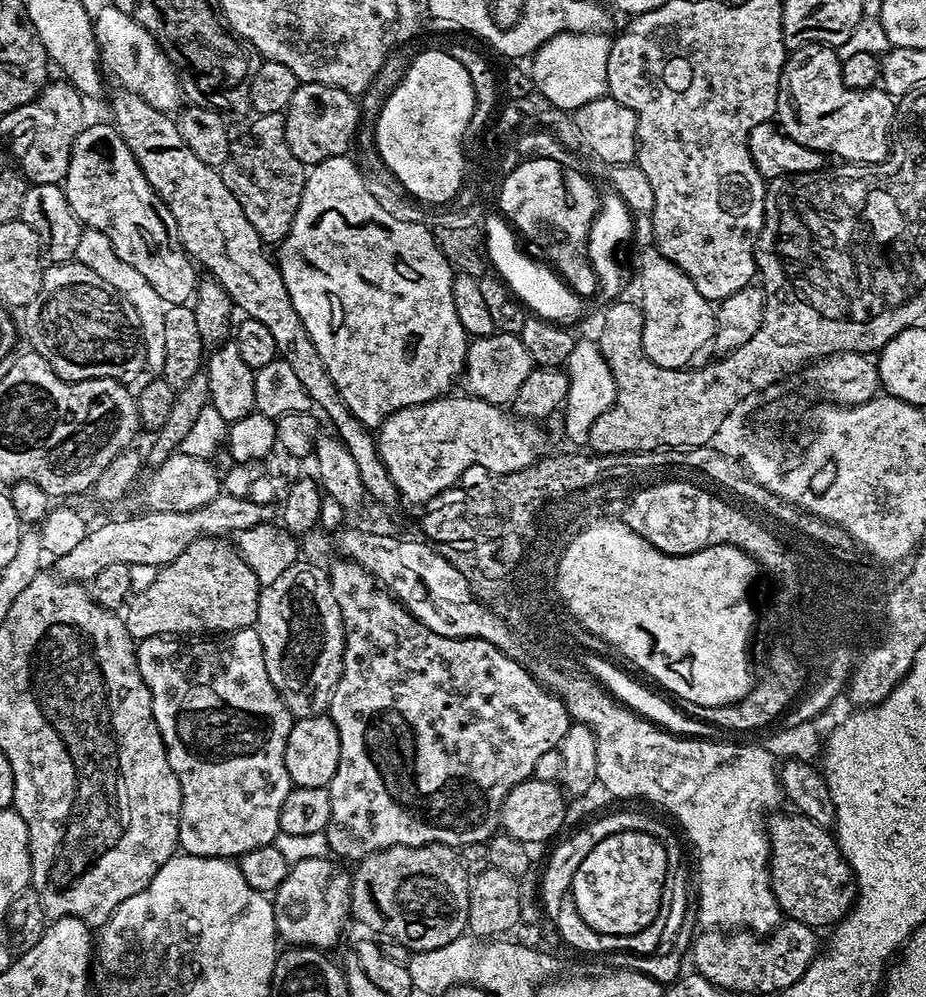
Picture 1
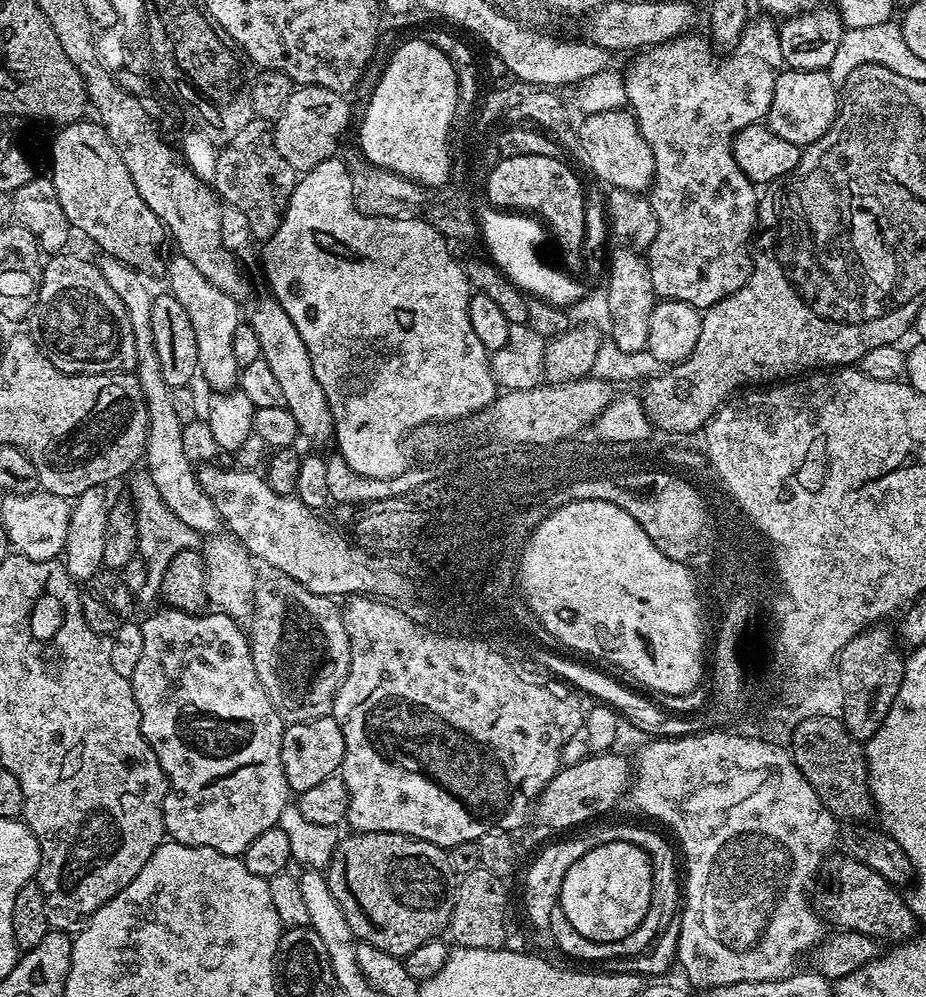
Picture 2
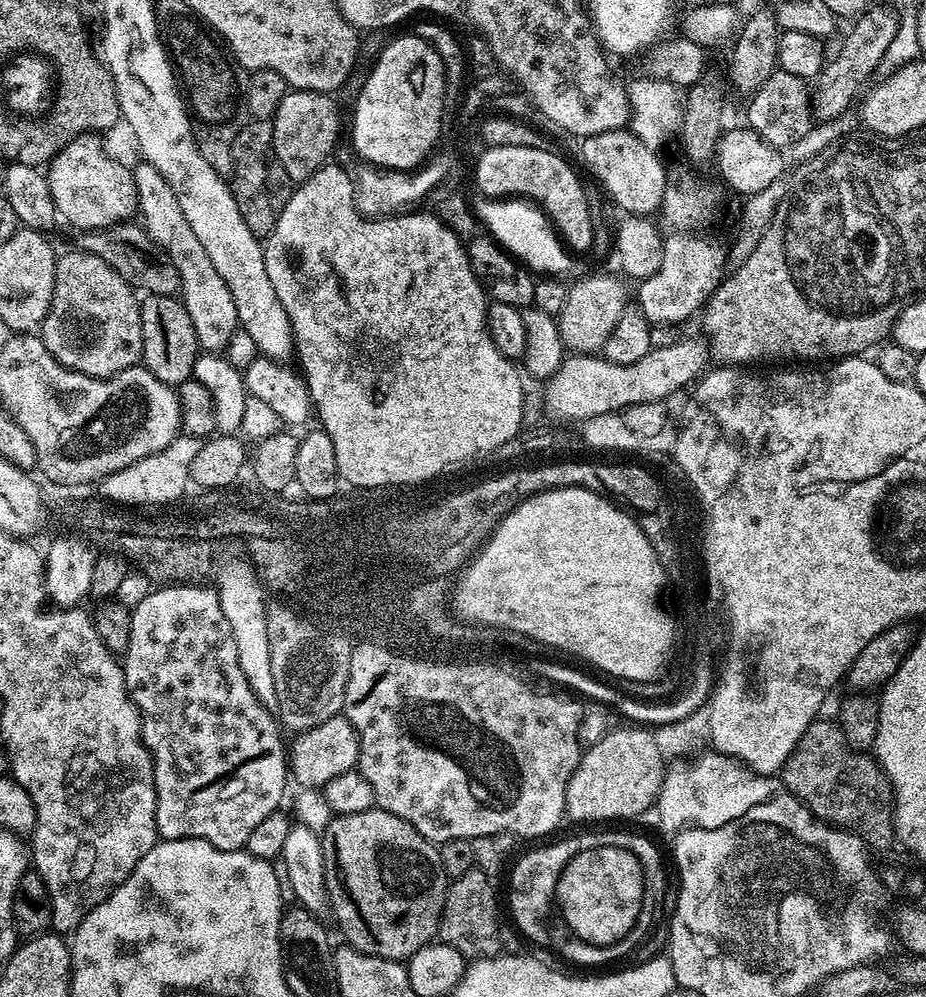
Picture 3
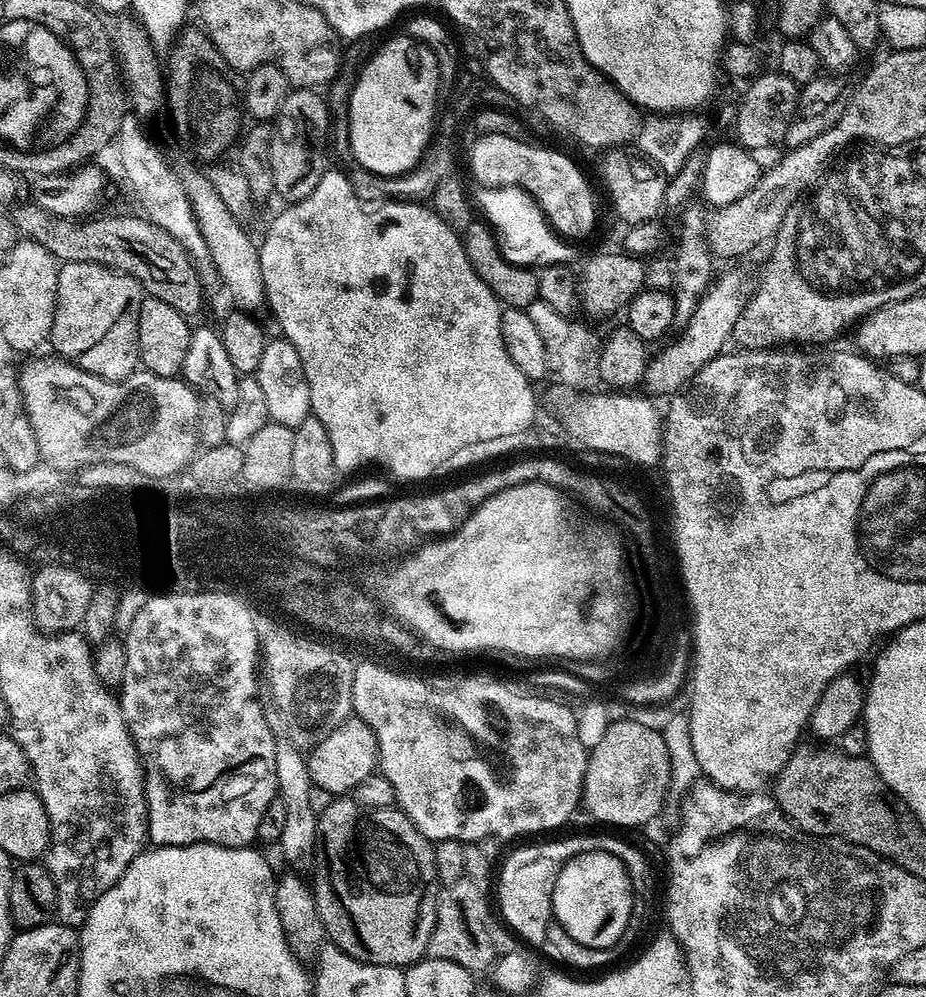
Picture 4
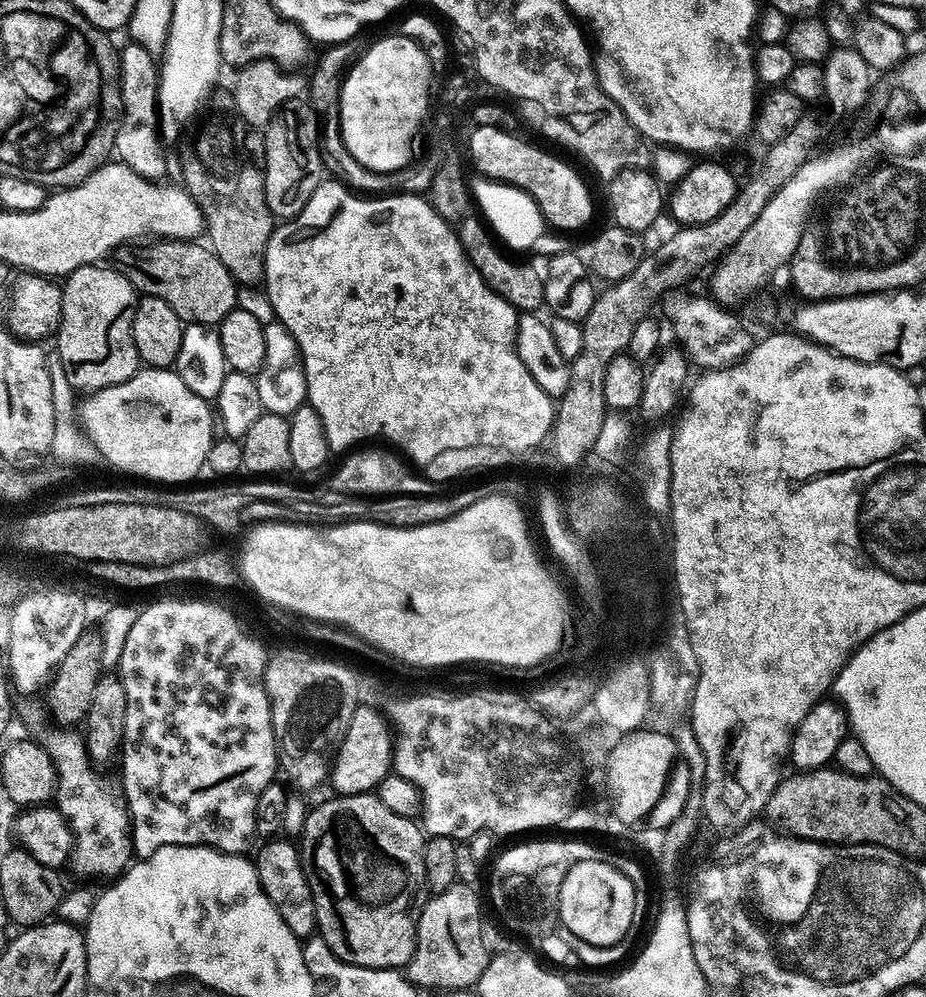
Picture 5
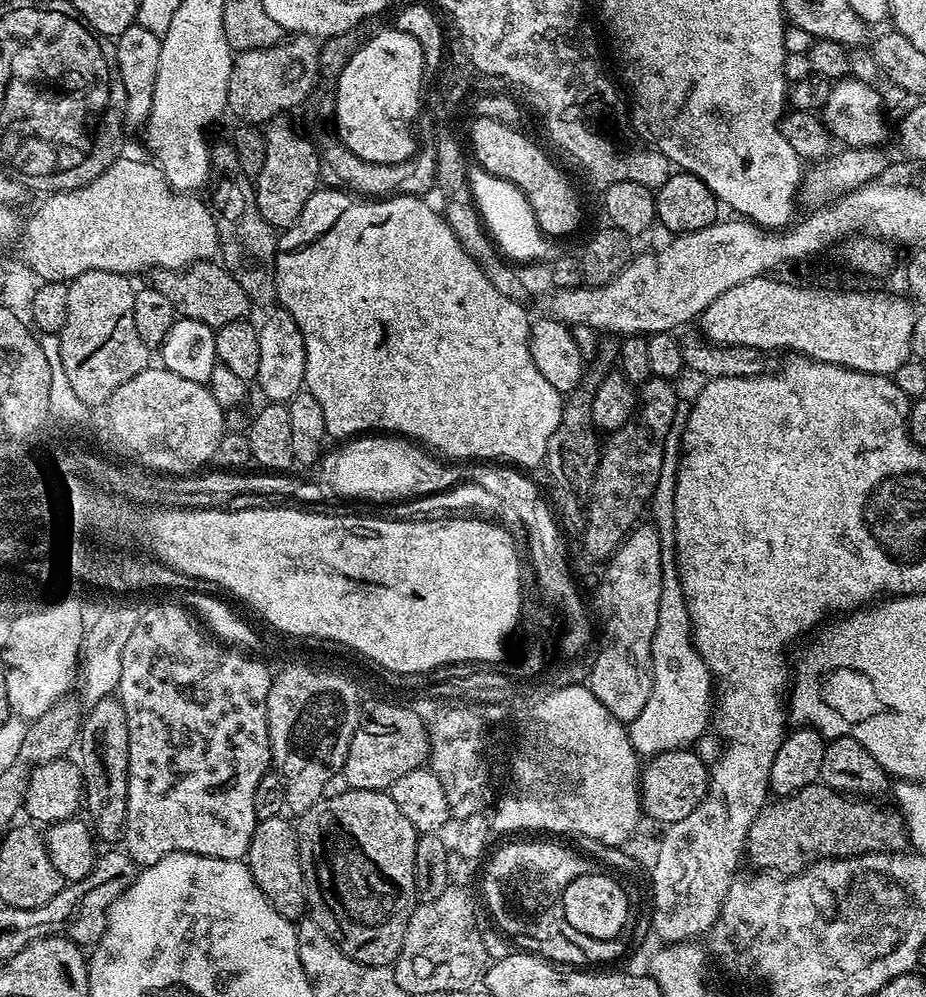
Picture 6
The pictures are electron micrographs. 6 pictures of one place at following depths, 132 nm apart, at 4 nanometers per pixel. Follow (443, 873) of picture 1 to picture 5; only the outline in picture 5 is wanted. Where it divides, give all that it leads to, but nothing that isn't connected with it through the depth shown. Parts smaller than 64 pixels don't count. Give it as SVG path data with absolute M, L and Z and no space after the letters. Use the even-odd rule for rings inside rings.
M363 792L353 796L336 794L332 801L325 802L317 808L308 808L304 817L304 828L298 837L300 860L304 863L304 873L310 882L310 890L314 894L314 906L316 907L316 927L318 935L326 942L326 946L340 960L347 964L357 964L363 968L394 968L403 969L414 954L416 945L416 927L422 901L426 896L426 862L424 861L425 833L421 825L413 818L402 818L402 814L394 814L372 792Z

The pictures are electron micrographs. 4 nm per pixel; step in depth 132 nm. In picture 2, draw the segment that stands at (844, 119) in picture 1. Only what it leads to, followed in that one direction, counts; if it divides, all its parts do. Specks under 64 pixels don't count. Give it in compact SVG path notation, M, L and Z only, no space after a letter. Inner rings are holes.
M793 68L781 71L777 75L774 82L774 98L770 102L766 123L774 130L774 134L778 134L778 138L786 138L786 142L794 142L801 146L810 145L832 129L837 115L838 86L828 77L827 71Z

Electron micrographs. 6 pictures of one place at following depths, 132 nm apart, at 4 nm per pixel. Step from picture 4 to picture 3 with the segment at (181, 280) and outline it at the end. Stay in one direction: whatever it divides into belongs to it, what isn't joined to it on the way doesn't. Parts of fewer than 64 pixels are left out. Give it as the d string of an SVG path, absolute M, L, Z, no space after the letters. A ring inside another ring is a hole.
M117 222L109 228L94 228L83 233L79 247L85 252L94 254L106 262L133 289L141 290L154 296L170 296L179 289L180 279L174 270L171 260L157 248L143 227L136 222Z

